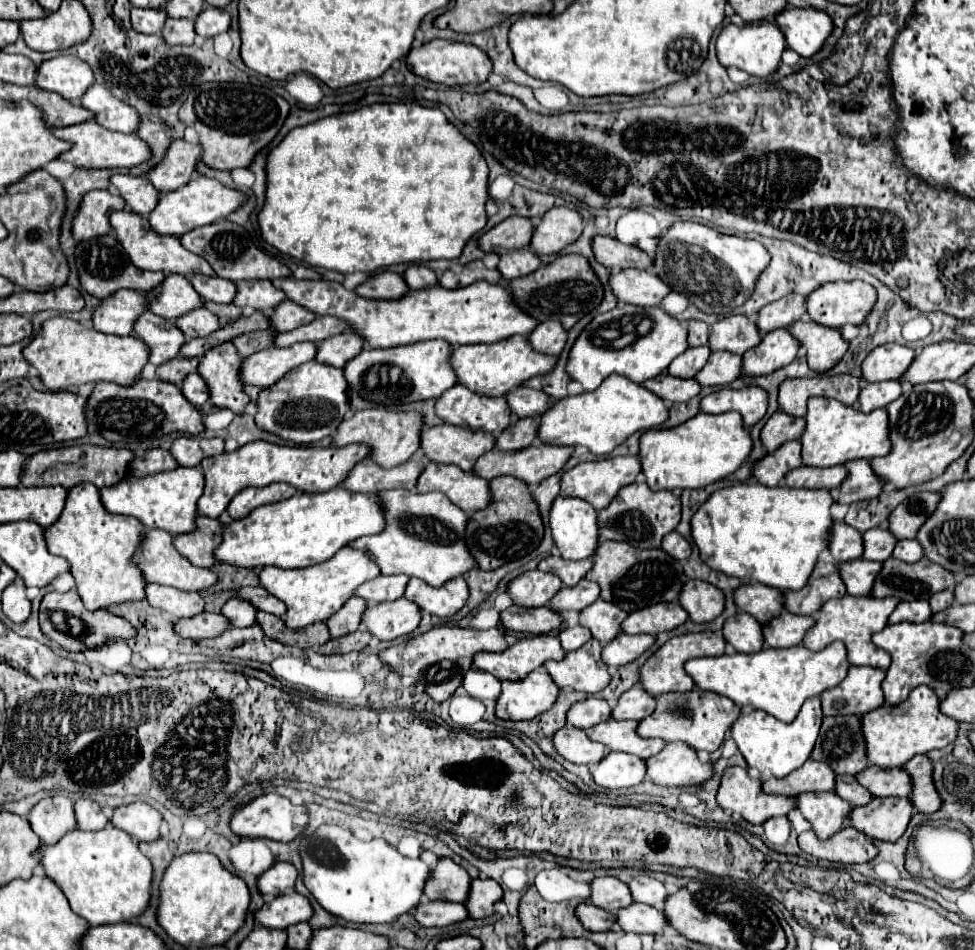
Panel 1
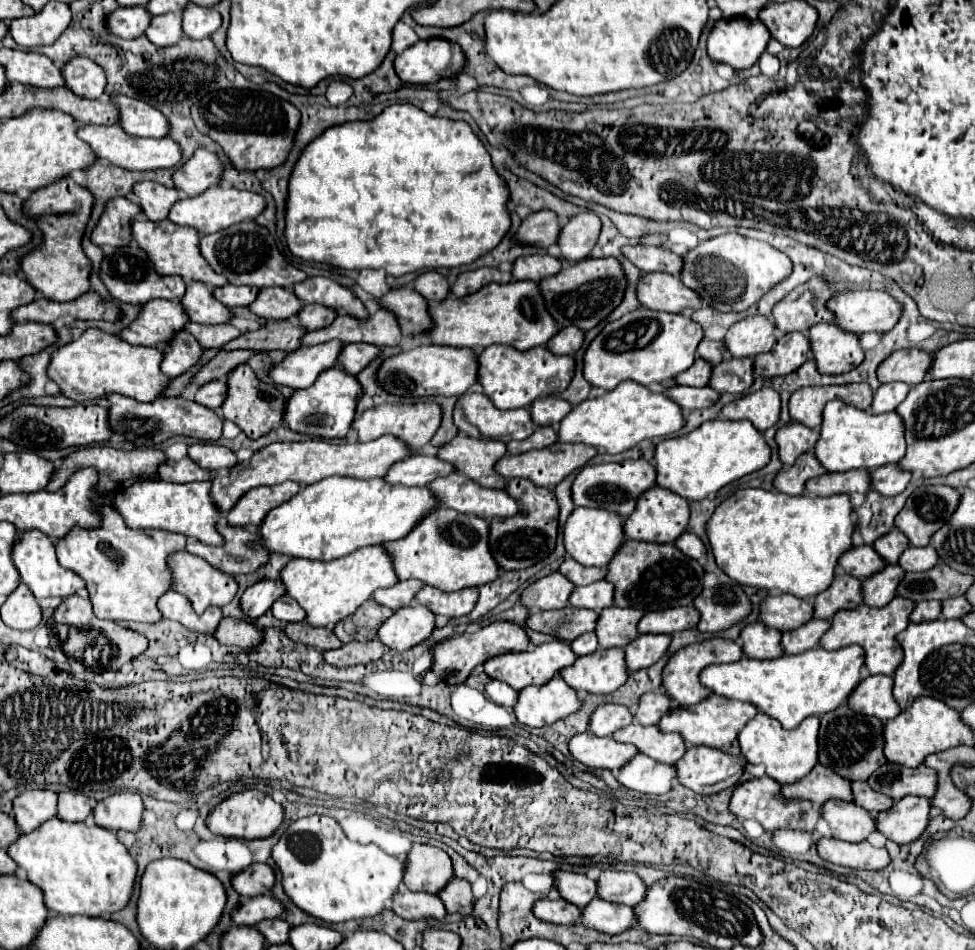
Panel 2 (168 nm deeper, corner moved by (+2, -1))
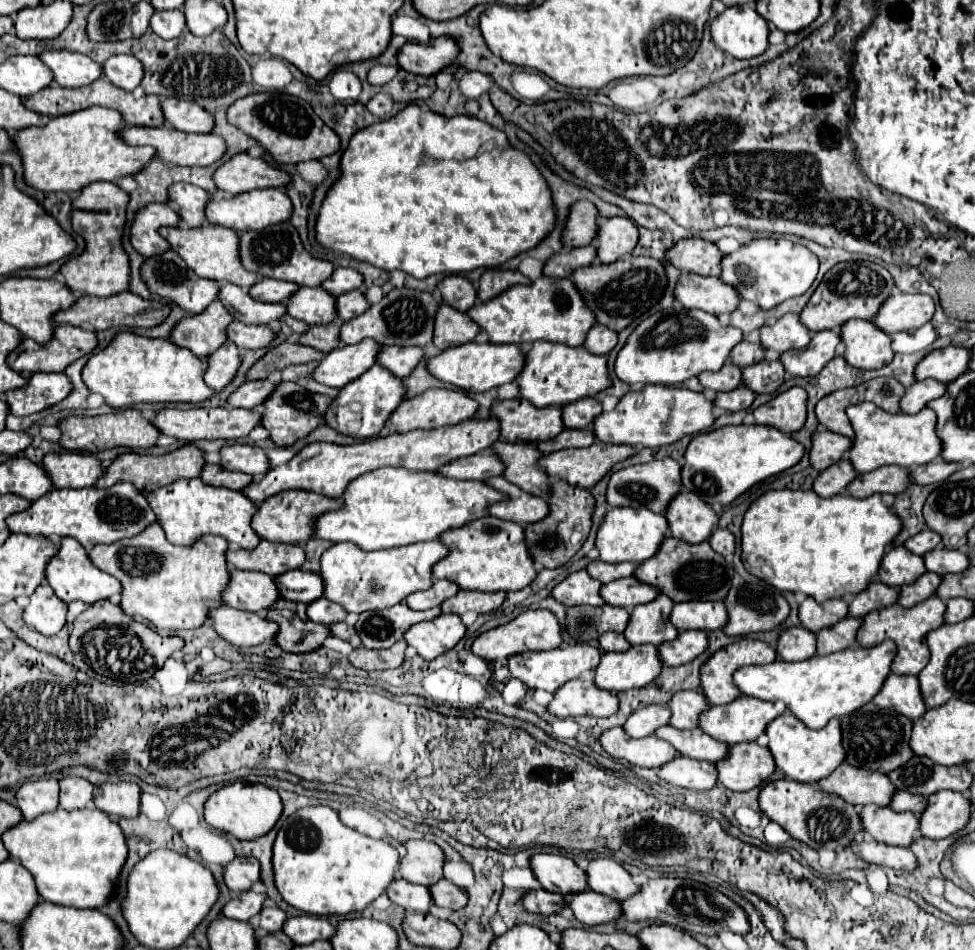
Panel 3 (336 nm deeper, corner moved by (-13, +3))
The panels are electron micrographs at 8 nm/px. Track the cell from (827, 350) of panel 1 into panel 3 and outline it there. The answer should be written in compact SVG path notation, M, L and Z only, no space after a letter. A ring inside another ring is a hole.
M848 320L840 328L840 336L842 336L842 342L846 346L844 360L848 360L848 364L852 364L852 366L862 366L862 370L882 368L894 356L894 352L890 348L890 336L886 332L882 332L880 328L876 328L874 324L870 324L870 322L864 322L864 320Z

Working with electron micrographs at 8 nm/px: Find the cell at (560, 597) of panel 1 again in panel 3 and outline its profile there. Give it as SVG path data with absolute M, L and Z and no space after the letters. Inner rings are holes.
M630 576L630 578L620 578L614 582L602 584L600 596L610 606L622 606L622 608L630 610L638 604L646 604L646 602L654 600L658 596L658 590L648 584L638 582L634 576Z

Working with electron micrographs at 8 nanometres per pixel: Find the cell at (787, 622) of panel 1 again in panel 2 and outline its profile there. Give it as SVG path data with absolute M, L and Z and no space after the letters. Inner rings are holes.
M813 618L809 620L809 624L803 624L793 632L783 632L781 644L785 648L785 654L801 654L805 650L819 648L819 640L829 630L829 626L829 620Z

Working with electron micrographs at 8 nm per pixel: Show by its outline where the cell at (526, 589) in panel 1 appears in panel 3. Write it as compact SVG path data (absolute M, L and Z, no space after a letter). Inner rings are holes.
M580 570L580 572L568 574L560 584L556 584L552 590L552 596L564 606L580 606L580 604L602 606L604 600L598 594L600 586L602 584L590 578L586 570Z

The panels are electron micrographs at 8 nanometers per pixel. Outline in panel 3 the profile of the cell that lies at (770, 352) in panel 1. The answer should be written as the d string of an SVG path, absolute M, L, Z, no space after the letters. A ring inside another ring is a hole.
M836 330L816 332L806 348L784 352L780 362L790 376L816 376L834 358L834 348L838 342L840 334Z

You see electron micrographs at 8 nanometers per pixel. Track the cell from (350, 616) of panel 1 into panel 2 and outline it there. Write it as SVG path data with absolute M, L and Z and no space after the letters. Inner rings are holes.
M367 600L353 616L337 622L333 632L337 634L337 638L343 644L355 642L355 640L357 642L369 642L369 640L373 640L377 636L379 626L391 614L393 614L393 610L389 610L387 606L381 606L375 600Z

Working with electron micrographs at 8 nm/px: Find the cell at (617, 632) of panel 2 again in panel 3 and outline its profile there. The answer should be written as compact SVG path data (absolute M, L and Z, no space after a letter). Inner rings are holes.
M660 594L652 604L640 604L632 608L628 628L624 630L624 638L630 644L662 644L674 640L678 630L670 624L668 616L674 602Z

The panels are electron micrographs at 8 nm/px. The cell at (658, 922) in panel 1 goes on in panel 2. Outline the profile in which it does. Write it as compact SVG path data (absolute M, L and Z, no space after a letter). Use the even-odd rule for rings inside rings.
M593 898L585 908L581 908L581 924L597 932L619 934L633 926L633 912L623 904Z

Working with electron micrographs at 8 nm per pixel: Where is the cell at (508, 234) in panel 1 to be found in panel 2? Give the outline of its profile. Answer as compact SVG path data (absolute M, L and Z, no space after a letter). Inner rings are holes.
M541 210L541 212L533 212L529 218L523 220L515 238L523 244L535 244L537 248L545 250L557 244L559 232L561 232L561 226L559 226L557 214L551 210Z

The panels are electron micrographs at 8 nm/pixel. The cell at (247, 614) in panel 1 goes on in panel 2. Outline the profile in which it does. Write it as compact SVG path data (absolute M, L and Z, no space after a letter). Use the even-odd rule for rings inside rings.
M265 578L245 590L245 594L241 596L241 608L243 608L245 616L255 620L261 614L265 614L273 606L273 602L277 602L285 594L287 592L285 592L285 586L281 580Z

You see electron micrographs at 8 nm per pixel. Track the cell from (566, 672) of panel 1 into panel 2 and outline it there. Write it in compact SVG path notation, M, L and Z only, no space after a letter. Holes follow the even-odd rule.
M623 648L597 650L587 656L579 656L577 662L561 670L561 678L577 692L611 694L629 678Z

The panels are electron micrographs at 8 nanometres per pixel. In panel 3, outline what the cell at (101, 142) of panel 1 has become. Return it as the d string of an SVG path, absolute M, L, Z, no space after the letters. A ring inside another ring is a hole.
M124 126L124 128L120 128L118 136L130 146L152 146L152 148L156 148L158 160L172 162L176 166L208 166L208 164L214 164L216 160L220 160L220 156L226 150L224 140L216 134L186 134L186 132L178 132L174 128L168 128L168 126L160 126L160 128Z

